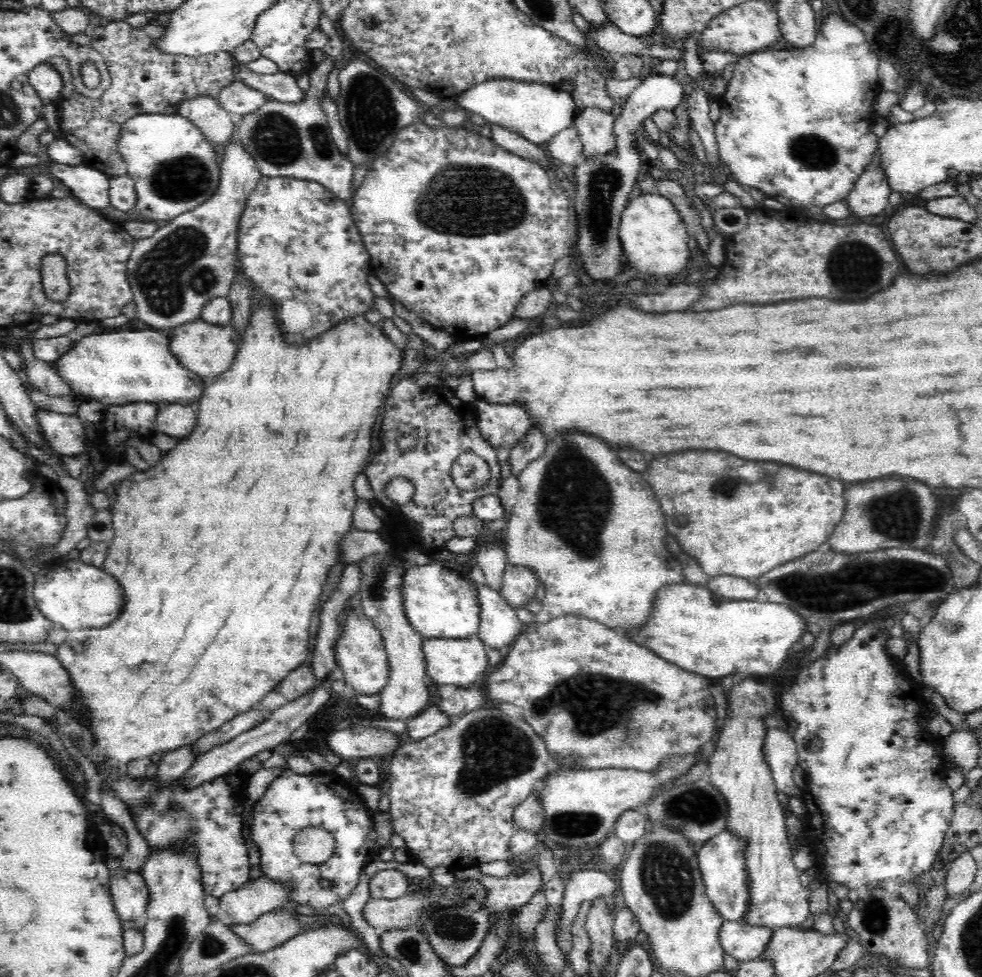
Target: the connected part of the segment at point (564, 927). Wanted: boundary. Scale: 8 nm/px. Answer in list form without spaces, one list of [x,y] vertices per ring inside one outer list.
[[[584,866],[574,872],[570,881],[565,885],[564,899],[562,902],[562,918],[559,919],[555,942],[562,950],[565,959],[572,950],[572,923],[578,917],[582,902],[598,899],[603,896],[616,894],[616,882],[609,873],[600,870],[589,870]]]

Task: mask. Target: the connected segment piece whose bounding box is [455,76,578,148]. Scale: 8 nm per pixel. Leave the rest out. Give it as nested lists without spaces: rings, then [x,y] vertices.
[[[498,76],[474,84],[458,94],[455,99],[462,108],[480,114],[488,122],[499,124],[543,148],[545,142],[555,134],[573,125],[578,112],[570,92],[560,87],[550,86],[544,82],[538,84]]]

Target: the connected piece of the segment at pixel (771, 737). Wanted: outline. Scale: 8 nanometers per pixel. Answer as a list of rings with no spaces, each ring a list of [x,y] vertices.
[[[776,727],[769,728],[764,739],[763,752],[777,790],[789,796],[803,798],[804,788],[799,789],[792,779],[792,770],[797,765],[798,753],[791,733]]]

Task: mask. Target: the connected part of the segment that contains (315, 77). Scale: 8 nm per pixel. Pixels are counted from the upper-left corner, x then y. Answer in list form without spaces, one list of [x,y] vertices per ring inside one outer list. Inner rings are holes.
[[[324,54],[322,60],[309,74],[309,89],[300,102],[268,100],[252,114],[242,115],[234,140],[239,140],[244,149],[252,155],[258,171],[264,177],[290,177],[322,184],[338,199],[351,198],[354,182],[354,163],[346,154],[341,154],[332,141],[326,115],[320,107],[320,96],[326,92],[328,74],[334,66],[334,59]]]

